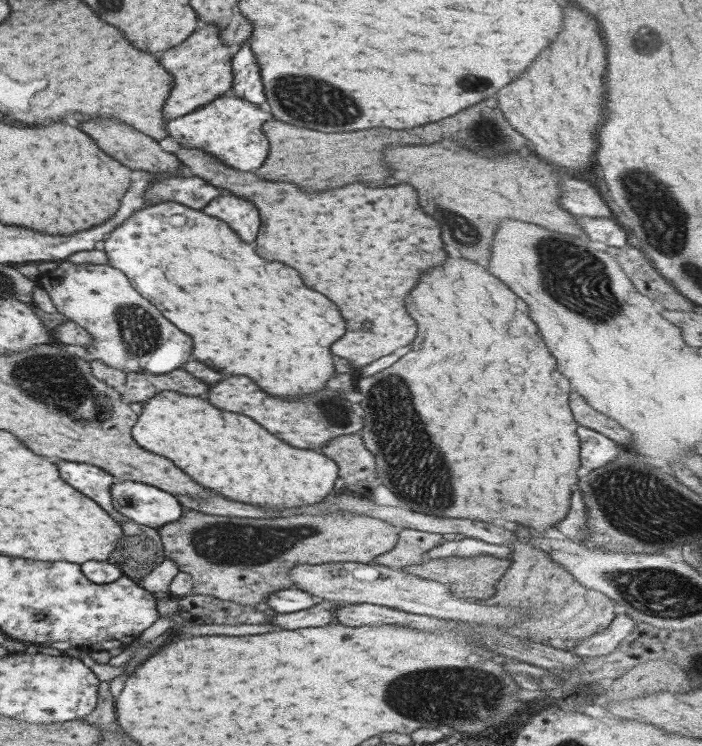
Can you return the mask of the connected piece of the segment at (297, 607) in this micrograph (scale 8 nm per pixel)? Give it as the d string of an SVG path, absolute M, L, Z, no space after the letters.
M295 587L277 589L275 592L269 593L265 600L268 608L281 614L305 610L321 601L322 598L311 596L308 592L303 592Z

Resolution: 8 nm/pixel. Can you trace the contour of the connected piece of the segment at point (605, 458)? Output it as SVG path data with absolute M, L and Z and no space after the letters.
M578 426L576 432L579 438L580 464L589 470L609 464L622 450L613 440L584 426Z

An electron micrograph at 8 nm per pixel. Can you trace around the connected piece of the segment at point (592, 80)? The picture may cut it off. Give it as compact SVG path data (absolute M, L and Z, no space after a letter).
M565 2L563 26L555 42L551 42L545 48L545 54L537 56L533 64L525 68L515 82L497 90L497 104L507 122L535 146L533 150L537 152L537 156L561 168L581 172L587 166L591 166L593 150L597 146L595 128L601 122L601 104L605 96L603 72L605 72L605 46L599 38L597 24L593 22L593 18L589 18L589 14L573 6L573 2Z

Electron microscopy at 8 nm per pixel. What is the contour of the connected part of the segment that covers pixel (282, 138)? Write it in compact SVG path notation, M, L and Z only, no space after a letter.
M273 118L261 124L261 130L268 142L265 160L254 170L258 178L273 182L289 182L301 188L301 166L307 168L309 192L339 188L349 182L371 182L389 176L389 170L381 164L381 146L387 146L377 134L379 130L361 130L349 132L349 136L341 134L325 134L325 132L303 130L292 124L279 122Z

